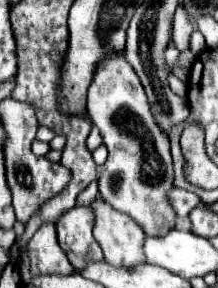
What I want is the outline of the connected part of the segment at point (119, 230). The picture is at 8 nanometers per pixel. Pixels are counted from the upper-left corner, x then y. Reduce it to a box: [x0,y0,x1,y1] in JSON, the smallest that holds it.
[90,197,144,267]

